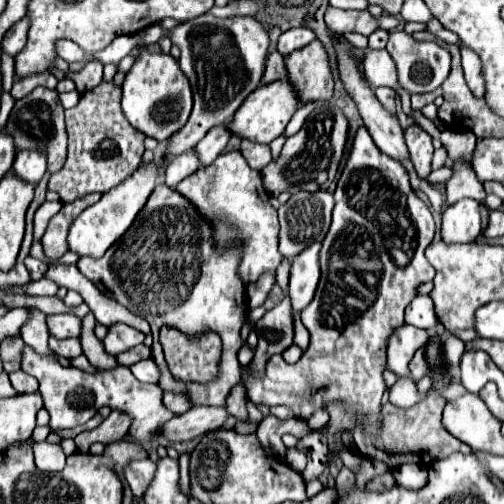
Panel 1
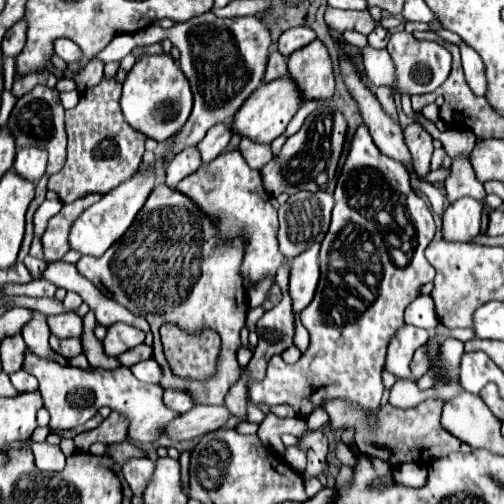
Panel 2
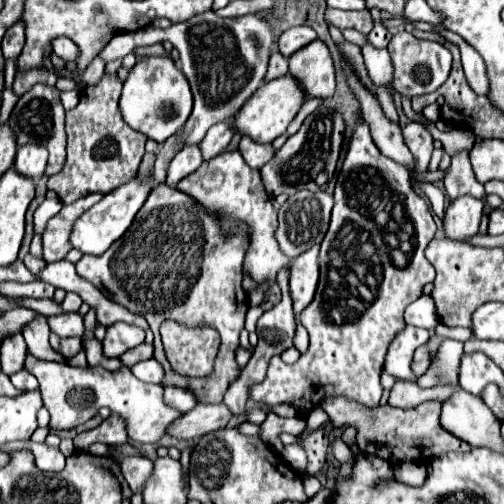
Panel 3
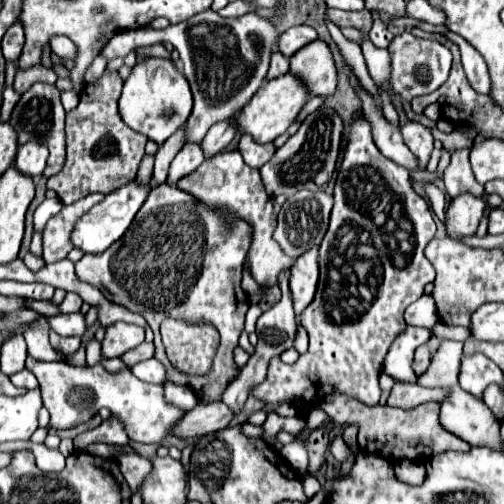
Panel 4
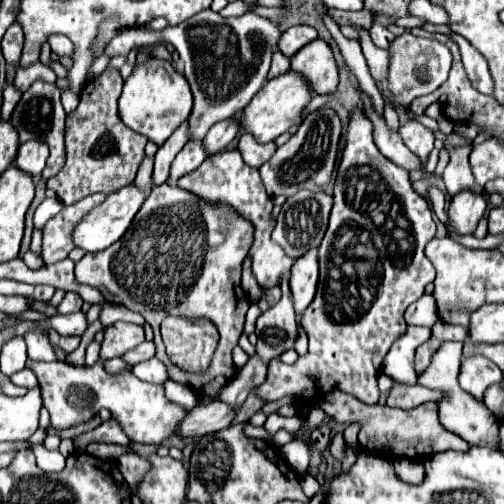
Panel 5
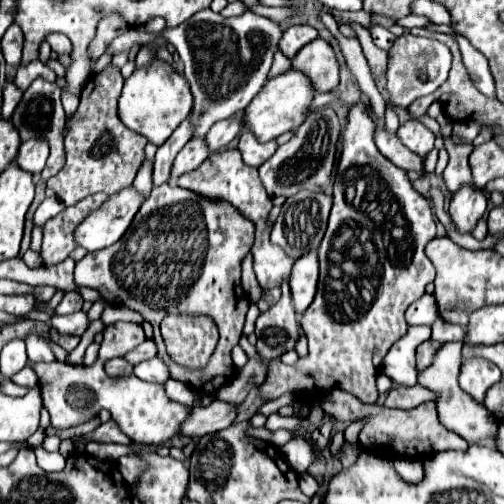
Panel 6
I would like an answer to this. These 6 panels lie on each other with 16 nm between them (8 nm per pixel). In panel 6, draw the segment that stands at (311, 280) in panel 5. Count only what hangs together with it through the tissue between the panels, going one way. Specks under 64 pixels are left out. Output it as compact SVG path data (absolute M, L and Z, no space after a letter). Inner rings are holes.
M310 250L306 256L300 256L292 266L290 276L290 290L294 310L300 316L314 300L318 284L318 256L316 250Z

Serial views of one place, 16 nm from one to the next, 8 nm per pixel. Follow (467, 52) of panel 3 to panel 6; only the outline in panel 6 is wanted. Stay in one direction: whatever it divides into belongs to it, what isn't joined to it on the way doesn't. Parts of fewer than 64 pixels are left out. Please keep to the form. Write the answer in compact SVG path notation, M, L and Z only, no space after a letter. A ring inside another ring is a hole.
M458 34L458 46L462 52L462 62L468 70L468 76L472 80L472 84L486 96L494 96L494 80L492 74L488 70L488 62L484 60L484 56L472 48L472 44L468 44L468 40L464 40L464 36Z

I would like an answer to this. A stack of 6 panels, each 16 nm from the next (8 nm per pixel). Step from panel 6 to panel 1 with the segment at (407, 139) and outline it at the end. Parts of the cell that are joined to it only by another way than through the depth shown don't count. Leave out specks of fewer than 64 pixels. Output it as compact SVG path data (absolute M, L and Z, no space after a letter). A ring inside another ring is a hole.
M410 126L406 132L406 146L408 146L408 152L410 152L410 160L414 162L416 166L416 172L420 178L428 178L430 172L432 172L432 138L430 134L426 134L420 126Z

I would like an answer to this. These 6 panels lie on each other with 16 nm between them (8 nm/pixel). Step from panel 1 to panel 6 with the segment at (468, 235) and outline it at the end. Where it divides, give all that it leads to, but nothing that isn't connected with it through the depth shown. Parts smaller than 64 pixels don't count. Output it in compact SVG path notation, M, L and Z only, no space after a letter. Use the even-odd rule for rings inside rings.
M460 188L460 192L452 196L448 214L458 232L470 234L476 228L478 220L484 216L486 208L488 208L488 200L484 192L472 188Z

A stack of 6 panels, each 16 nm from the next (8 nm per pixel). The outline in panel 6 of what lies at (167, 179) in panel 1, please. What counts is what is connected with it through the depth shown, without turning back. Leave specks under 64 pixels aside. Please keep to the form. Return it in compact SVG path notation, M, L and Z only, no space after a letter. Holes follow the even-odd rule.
M200 138L200 140L190 140L190 142L180 150L180 154L176 156L176 160L174 160L174 164L172 164L170 180L176 180L176 178L180 178L180 176L186 174L186 172L196 170L208 156L210 156L210 152L208 152L208 148L204 148L204 138Z

